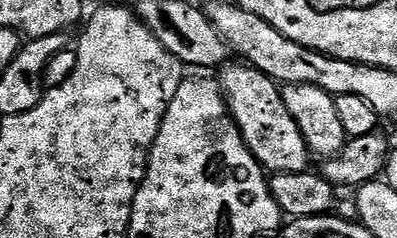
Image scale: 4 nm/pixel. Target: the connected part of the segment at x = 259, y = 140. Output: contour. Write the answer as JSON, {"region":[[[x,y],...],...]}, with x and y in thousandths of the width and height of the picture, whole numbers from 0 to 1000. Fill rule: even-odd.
{"region":[[[569,273],[554,298],[552,357],[567,403],[574,492],[602,538],[617,618],[670,718],[698,731],[771,727],[781,710],[783,634],[773,588],[763,588],[763,555],[753,555],[753,521],[733,504],[733,471],[723,471],[723,437],[713,437],[700,349],[640,277],[587,273]]]}

